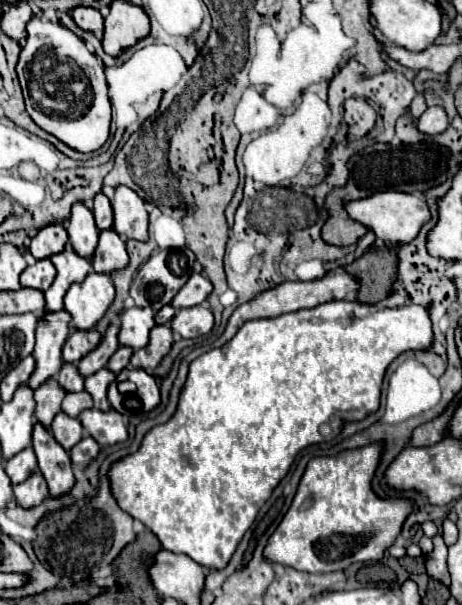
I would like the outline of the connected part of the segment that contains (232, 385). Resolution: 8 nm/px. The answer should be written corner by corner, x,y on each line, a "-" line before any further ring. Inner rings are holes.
329,301
329,303
323,303
319,307
279,315
275,319
247,321
235,333
235,337
229,343
225,343
219,349
211,349
211,351
207,351
201,357
191,361
187,381
185,381
185,385
179,393
179,403
177,403
177,409
171,415
171,419
163,425
155,425
153,429
149,429
145,433
143,443
137,449
137,453
131,453
131,455
111,463
111,467
107,469
111,493
115,495
119,507
123,511
127,511
133,519
141,521
147,529
151,529
155,533
155,537
161,541
163,549
173,551
173,553
189,555
193,561
201,563
203,567
221,569
229,563
233,551
237,549
237,543
241,541
245,531
253,525
259,509
271,497
277,483
287,475
295,455
301,449
305,449
307,445
325,443
325,441
335,439
341,433
345,423
359,421
359,419
365,419
367,415
375,413
379,409
381,383
383,383
383,375
385,375
385,369
389,367
389,363
395,357
399,357
401,353
409,351
409,349
429,349
431,339
433,339
433,331
431,331
429,315
427,315
425,307
417,307
417,305
405,305
405,307
375,311
373,307
361,305
361,303
355,303
355,301

